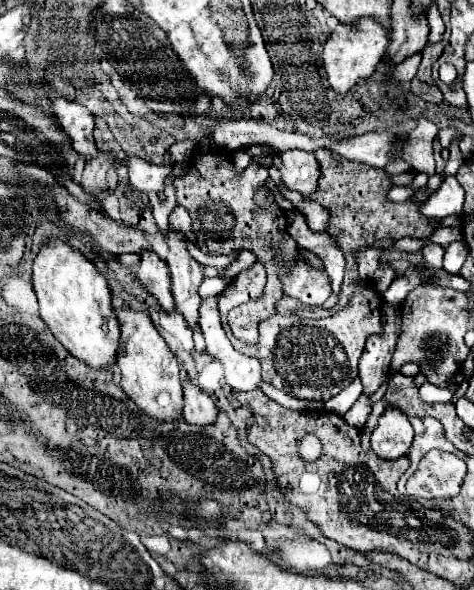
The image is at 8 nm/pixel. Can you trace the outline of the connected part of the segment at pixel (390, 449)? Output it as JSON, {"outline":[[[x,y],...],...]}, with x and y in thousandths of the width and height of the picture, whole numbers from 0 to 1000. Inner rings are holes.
{"outline":[[[819,686],[802,703],[793,727],[785,731],[781,751],[797,775],[806,778],[840,778],[852,775],[869,754],[873,727],[861,714],[861,703],[844,697],[835,686]]]}

